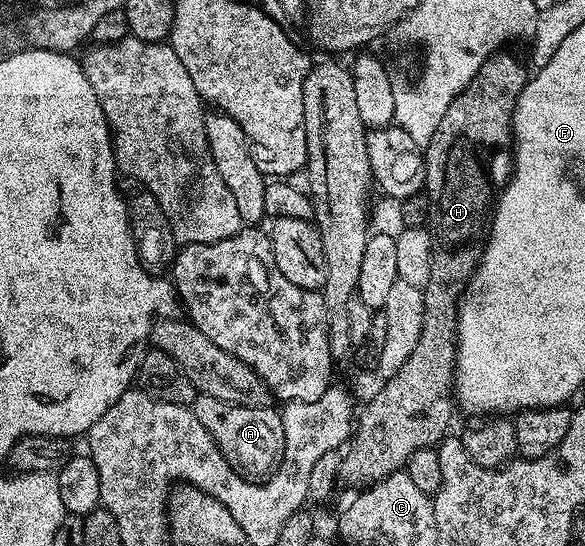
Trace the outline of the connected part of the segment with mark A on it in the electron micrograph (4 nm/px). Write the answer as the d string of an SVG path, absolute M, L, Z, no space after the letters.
M198 395L192 404L192 410L200 425L204 425L206 432L214 439L222 456L243 476L265 476L282 462L282 454L286 448L284 425L281 414L273 406L235 407L216 397Z

